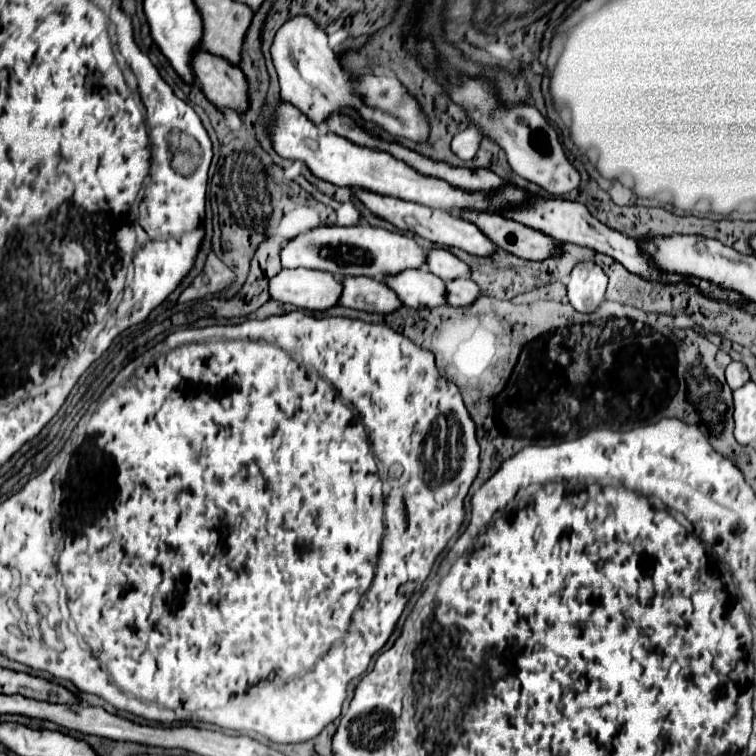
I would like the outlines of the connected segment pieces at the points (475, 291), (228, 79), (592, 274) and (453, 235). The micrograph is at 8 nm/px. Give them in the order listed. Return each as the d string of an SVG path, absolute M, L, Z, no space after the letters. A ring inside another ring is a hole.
M469 277L463 279L455 279L451 283L447 283L447 303L451 307L469 307L473 305L479 297L481 297L481 289L475 281L471 281Z
M197 51L193 71L203 95L217 109L225 107L235 113L245 113L249 109L249 83L239 67L231 67L225 59L207 51Z
M579 263L571 271L567 297L569 303L579 313L593 313L603 301L605 289L607 289L607 275L593 263Z
M357 189L357 195L365 207L369 207L375 215L391 221L401 231L411 231L411 233L415 233L431 243L443 245L443 247L459 247L477 257L493 257L497 251L497 245L485 233L481 233L481 229L475 223L461 219L457 213L449 213L443 209L431 209L431 207L423 207L417 203L407 203L403 199L383 197L383 195L375 195L369 191L359 191L359 189Z

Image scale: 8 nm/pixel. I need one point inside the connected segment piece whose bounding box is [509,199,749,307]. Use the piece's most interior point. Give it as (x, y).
(570, 222)

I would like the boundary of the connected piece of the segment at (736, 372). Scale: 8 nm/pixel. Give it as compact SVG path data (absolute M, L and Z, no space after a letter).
M731 361L729 367L725 369L725 379L727 379L731 389L739 389L749 381L749 371L747 371L747 367L743 363Z

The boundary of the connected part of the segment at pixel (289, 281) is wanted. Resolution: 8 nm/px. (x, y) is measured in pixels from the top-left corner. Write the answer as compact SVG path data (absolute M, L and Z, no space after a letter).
M283 269L271 279L271 299L307 311L327 311L339 305L343 277L319 269Z

